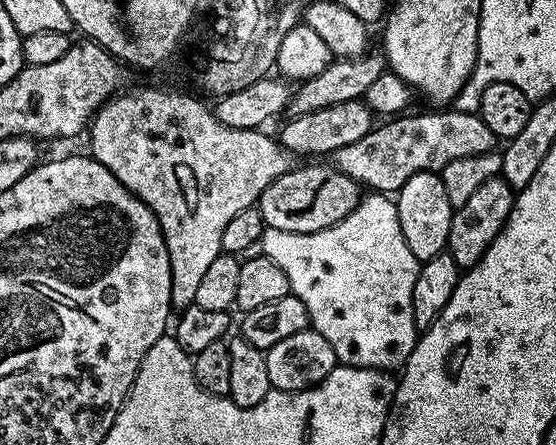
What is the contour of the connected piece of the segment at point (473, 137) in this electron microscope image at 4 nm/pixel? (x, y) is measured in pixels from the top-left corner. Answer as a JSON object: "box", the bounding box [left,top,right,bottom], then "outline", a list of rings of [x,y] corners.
{"box":[331,107,499,195],"outline":[[[452,107],[442,109],[445,109],[442,113],[410,112],[408,115],[397,115],[386,120],[389,121],[386,125],[378,124],[367,135],[363,135],[363,139],[355,139],[355,143],[336,149],[331,154],[333,168],[355,179],[366,190],[393,195],[403,187],[403,183],[407,183],[407,179],[411,179],[411,175],[440,171],[454,159],[467,159],[467,155],[483,155],[498,148],[499,139],[477,113],[464,113]]]}

